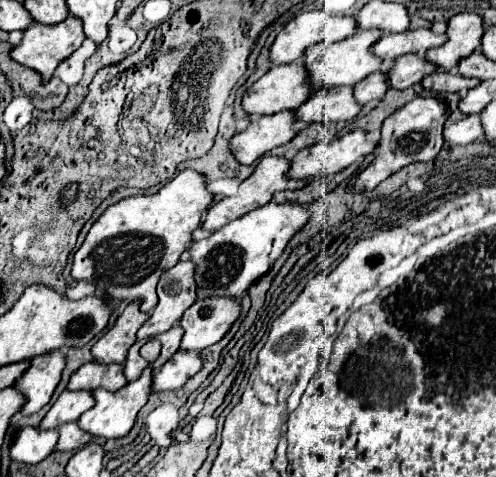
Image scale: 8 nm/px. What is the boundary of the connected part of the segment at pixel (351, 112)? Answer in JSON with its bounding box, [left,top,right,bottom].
[294,86,360,124]

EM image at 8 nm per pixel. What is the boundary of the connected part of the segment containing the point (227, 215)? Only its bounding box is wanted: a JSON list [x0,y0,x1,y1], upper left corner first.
[202,156,304,232]

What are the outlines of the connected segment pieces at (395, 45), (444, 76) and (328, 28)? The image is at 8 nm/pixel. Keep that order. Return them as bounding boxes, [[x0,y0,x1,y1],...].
[[372,30,446,64],[422,72,480,96],[268,10,356,64]]

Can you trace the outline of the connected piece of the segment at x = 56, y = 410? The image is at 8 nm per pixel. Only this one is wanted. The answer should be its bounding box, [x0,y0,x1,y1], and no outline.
[38,390,94,430]

